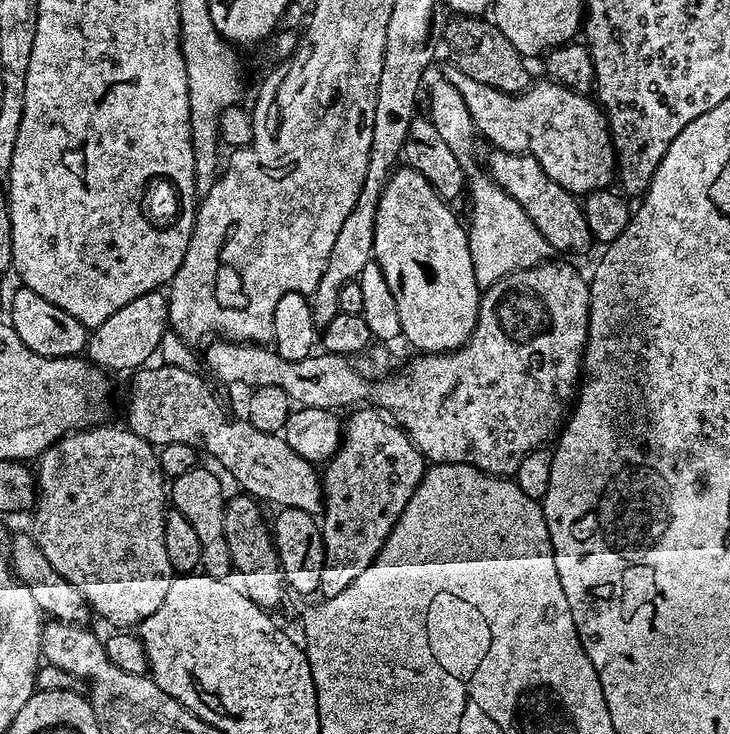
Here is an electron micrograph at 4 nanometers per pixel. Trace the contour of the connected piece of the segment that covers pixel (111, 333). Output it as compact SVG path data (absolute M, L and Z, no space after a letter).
M160 290L140 295L133 302L122 306L91 331L86 349L89 361L107 371L133 371L143 367L150 356L157 353L160 338L168 329L167 295Z

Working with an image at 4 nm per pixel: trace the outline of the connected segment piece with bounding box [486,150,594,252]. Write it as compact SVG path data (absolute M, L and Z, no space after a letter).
M499 150L489 151L488 165L486 171L495 180L501 190L538 226L538 234L546 238L549 249L560 252L576 252L579 248L584 248L588 243L593 243L592 231L588 228L588 223L584 217L584 210L581 201L573 193L568 192L546 170L542 170L539 162L522 152L501 152Z

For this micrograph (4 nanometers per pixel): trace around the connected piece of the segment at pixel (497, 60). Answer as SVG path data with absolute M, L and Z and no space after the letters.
M453 15L444 28L444 36L452 56L453 67L462 70L470 78L477 79L486 86L516 95L524 92L532 83L526 66L527 61L510 40L498 30L496 24L482 16Z

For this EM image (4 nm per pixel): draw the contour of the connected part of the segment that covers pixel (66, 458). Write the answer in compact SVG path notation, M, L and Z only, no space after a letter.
M93 426L81 428L78 432L70 432L58 442L51 444L38 457L40 472L38 468L38 491L34 505L36 517L32 520L30 535L36 541L38 550L42 550L42 554L46 554L46 558L50 561L50 566L54 566L54 570L58 570L58 574L62 574L62 578L66 582L70 582L70 586L74 586L74 590L78 590L78 594L82 594L82 598L95 615L97 612L102 619L116 624L112 626L117 629L128 630L133 626L140 625L146 618L150 618L150 614L154 614L154 610L158 610L158 606L162 606L162 602L166 602L166 590L170 590L170 582L174 575L170 566L170 558L166 558L166 534L164 533L166 477L164 471L160 468L160 458L157 449L153 445L146 443L142 438L138 438L138 434L128 431L127 427L108 427Z

